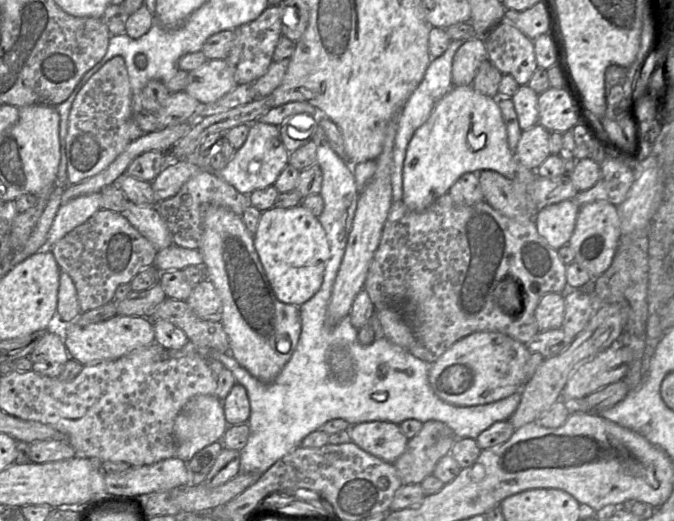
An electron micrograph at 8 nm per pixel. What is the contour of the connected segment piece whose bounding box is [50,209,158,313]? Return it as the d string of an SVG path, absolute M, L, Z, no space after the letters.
M100 209L50 250L60 270L71 277L82 313L113 301L117 287L130 283L141 270L152 266L158 253L121 213L106 209Z

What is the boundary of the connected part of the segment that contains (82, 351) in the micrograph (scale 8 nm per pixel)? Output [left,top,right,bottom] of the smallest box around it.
[58,314,155,366]

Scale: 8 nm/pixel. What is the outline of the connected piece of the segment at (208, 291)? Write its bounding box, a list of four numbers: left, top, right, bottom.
[186,279,222,322]

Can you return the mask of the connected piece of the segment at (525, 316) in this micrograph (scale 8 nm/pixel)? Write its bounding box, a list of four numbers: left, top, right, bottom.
[364,192,566,364]

